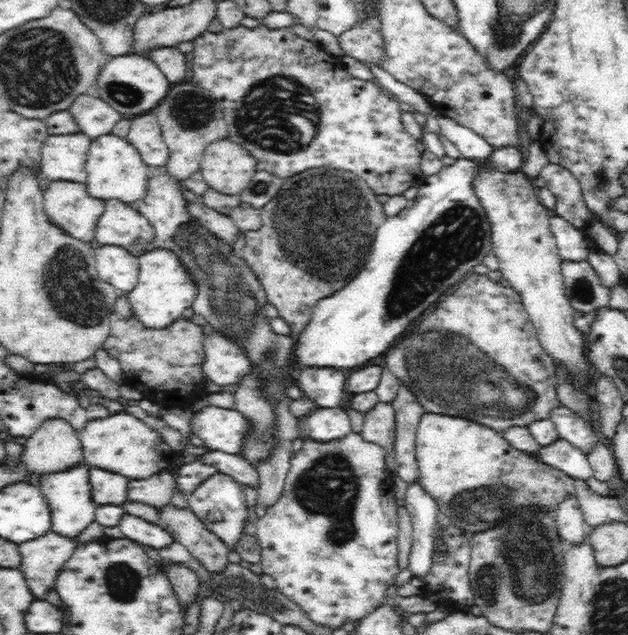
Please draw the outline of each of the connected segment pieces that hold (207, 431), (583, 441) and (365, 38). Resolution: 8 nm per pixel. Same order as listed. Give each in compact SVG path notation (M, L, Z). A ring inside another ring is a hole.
M208 405L194 414L190 429L202 438L205 447L238 455L244 432L248 430L248 420L234 409Z
M561 405L556 410L552 410L549 418L554 423L558 436L570 441L585 453L590 452L600 439L597 429L568 407Z
M368 15L350 30L336 35L343 55L352 56L358 62L380 66L381 47L384 41L380 36L380 17Z

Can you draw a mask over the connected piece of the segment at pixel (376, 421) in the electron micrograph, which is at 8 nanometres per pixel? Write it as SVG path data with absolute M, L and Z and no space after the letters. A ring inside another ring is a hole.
M379 402L364 413L362 437L366 442L379 444L385 451L388 469L395 466L395 410L391 403Z

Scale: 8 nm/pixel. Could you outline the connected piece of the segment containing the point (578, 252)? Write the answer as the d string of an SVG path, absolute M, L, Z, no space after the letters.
M554 215L550 217L551 232L557 242L559 257L562 261L586 261L591 253L586 241L584 229L572 227L565 218Z

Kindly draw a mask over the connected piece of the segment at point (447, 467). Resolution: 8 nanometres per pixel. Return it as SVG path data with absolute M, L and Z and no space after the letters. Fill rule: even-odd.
M424 413L417 426L415 455L420 485L436 501L441 519L460 527L461 531L484 531L484 526L492 526L492 520L498 520L512 508L522 510L526 506L539 506L543 510L556 510L566 494L575 494L572 477L542 463L538 455L514 448L493 428L468 419Z

